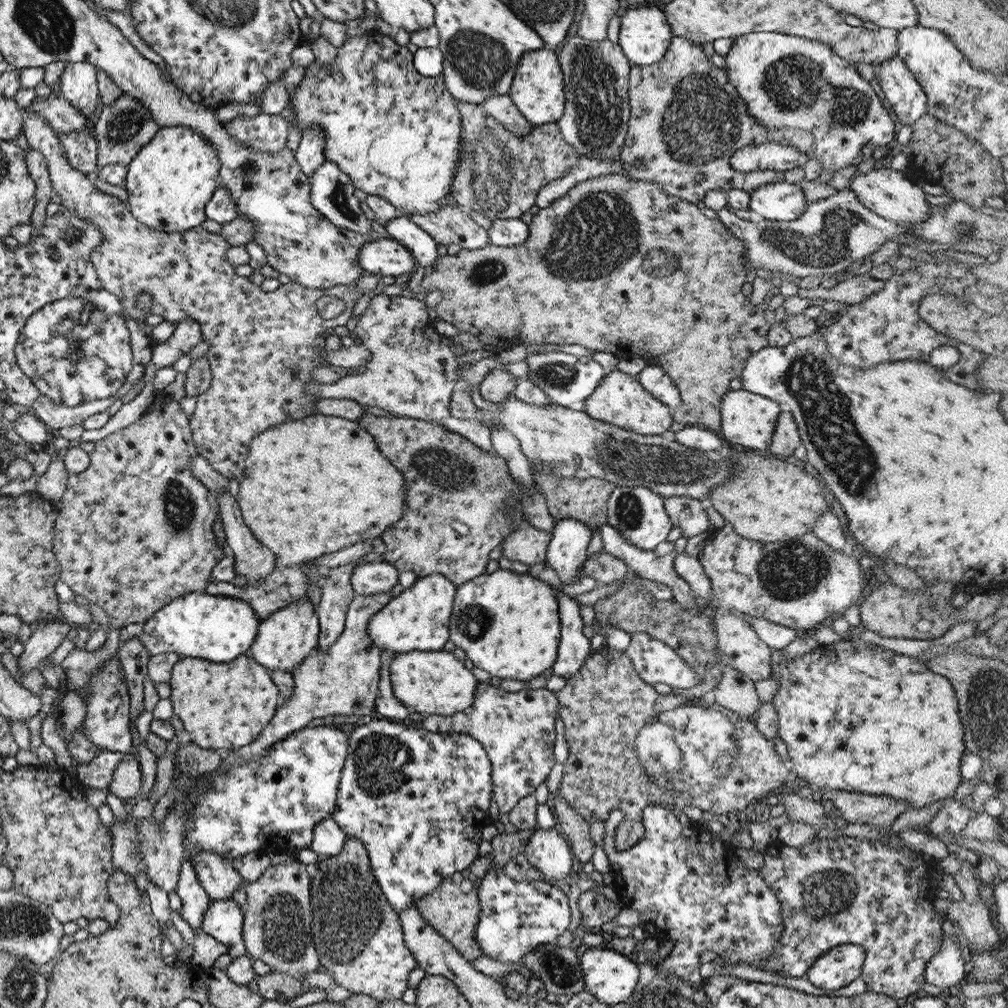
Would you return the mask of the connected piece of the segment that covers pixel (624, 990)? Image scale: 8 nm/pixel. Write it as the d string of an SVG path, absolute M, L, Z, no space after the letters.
M582 948L579 967L584 990L606 1005L626 1002L635 990L638 971L629 957L608 948Z

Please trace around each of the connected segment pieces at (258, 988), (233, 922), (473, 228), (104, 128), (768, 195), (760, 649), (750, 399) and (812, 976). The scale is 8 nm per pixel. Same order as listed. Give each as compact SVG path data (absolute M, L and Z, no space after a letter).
M272 971L259 976L252 988L267 1001L293 1000L305 990L303 982L287 973Z
M231 899L210 900L201 919L201 930L227 946L230 959L246 954L242 939L243 912Z
M440 205L436 212L413 214L409 220L419 226L437 245L456 244L461 249L479 249L488 245L488 232L469 219L461 207Z
M120 93L113 104L98 107L91 123L91 134L96 141L96 166L98 168L110 164L127 166L137 151L147 144L159 129L159 124L153 120L143 104L125 93Z
M784 180L778 183L759 185L748 195L748 211L754 218L767 221L789 222L796 220L807 206L801 186L787 183Z
M716 611L713 616L713 625L716 632L716 648L722 654L721 662L727 667L742 672L751 681L766 680L771 673L771 649L762 640L759 640L751 624L731 612Z
M743 389L727 390L720 400L719 416L720 428L718 435L725 445L733 443L752 448L755 452L767 453L769 439L773 435L773 429L782 406L777 401L747 392Z
M843 943L819 956L807 969L807 980L827 990L837 990L861 974L864 950L856 944Z

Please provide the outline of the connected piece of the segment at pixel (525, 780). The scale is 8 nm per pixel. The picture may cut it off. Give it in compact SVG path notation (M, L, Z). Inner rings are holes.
M479 682L468 708L450 716L425 715L421 728L429 732L467 733L481 744L491 765L491 790L498 812L509 812L521 798L533 794L554 765L554 724L558 701L546 689L504 692Z

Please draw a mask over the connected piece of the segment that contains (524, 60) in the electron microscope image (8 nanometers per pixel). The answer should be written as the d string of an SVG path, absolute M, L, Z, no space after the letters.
M543 46L537 50L523 52L517 60L508 96L521 116L532 125L556 123L564 110L562 78L563 74L553 49Z

